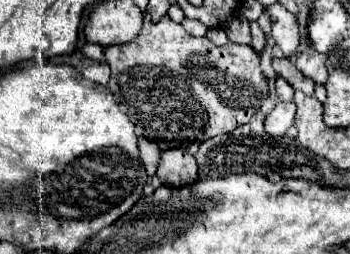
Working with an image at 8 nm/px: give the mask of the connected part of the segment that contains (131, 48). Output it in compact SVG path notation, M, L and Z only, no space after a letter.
M144 16L144 26L138 38L126 44L114 44L104 48L108 66L112 68L112 78L108 82L116 104L134 122L138 134L156 142L160 150L170 150L178 146L190 146L192 142L202 142L218 134L228 134L238 126L246 124L260 108L262 100L268 96L268 82L260 70L260 56L246 44L224 44L214 46L206 36L190 36L180 24L172 22L168 16L152 24L150 16Z

